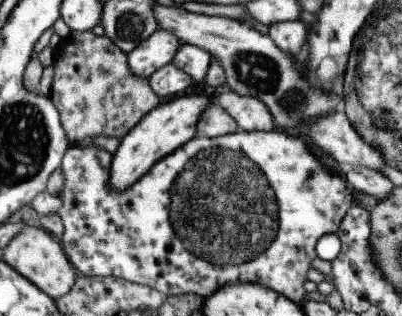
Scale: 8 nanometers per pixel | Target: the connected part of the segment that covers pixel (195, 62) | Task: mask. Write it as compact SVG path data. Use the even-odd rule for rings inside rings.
M181 42L175 56L173 56L172 64L178 69L186 71L193 78L193 83L198 83L205 79L210 62L210 54L201 47Z

